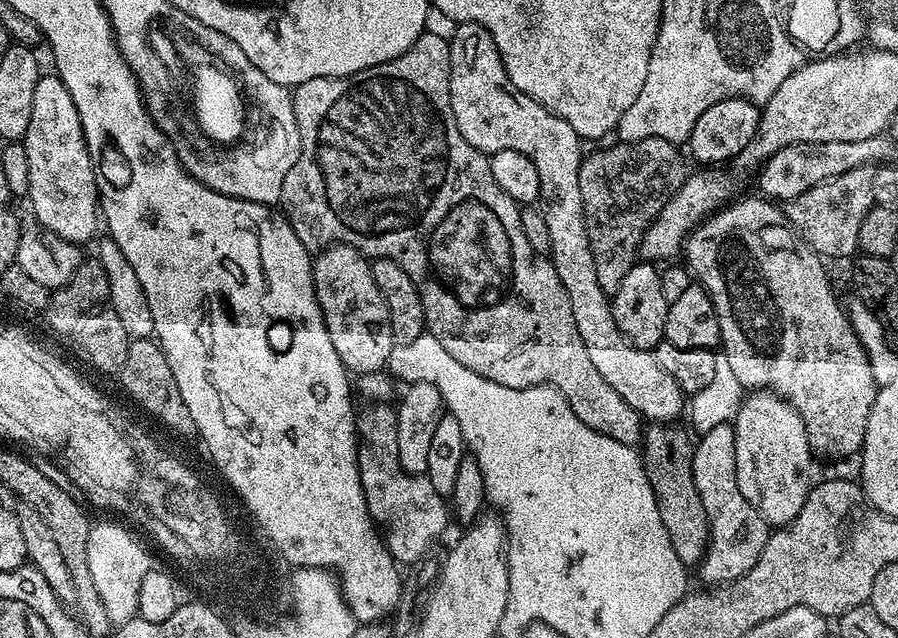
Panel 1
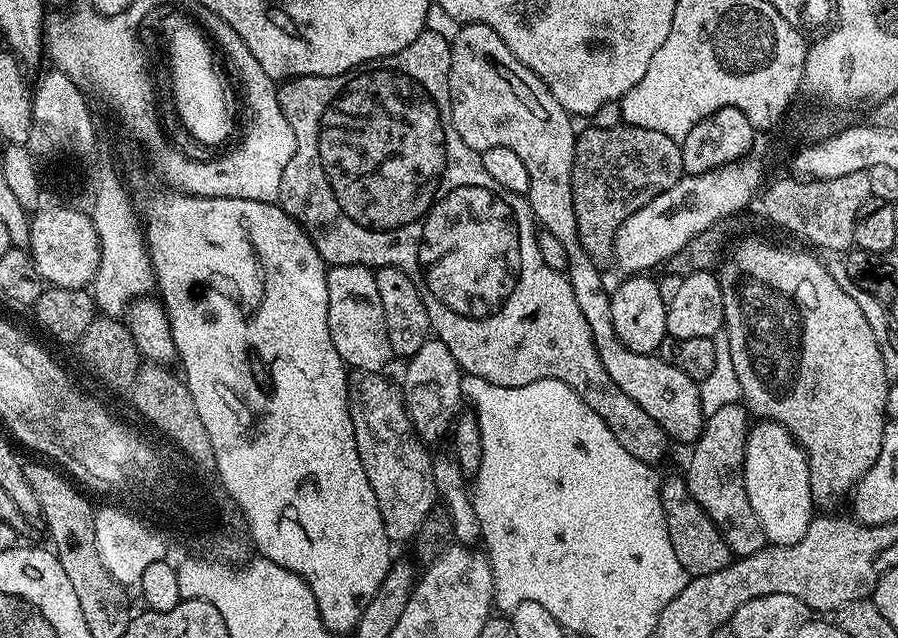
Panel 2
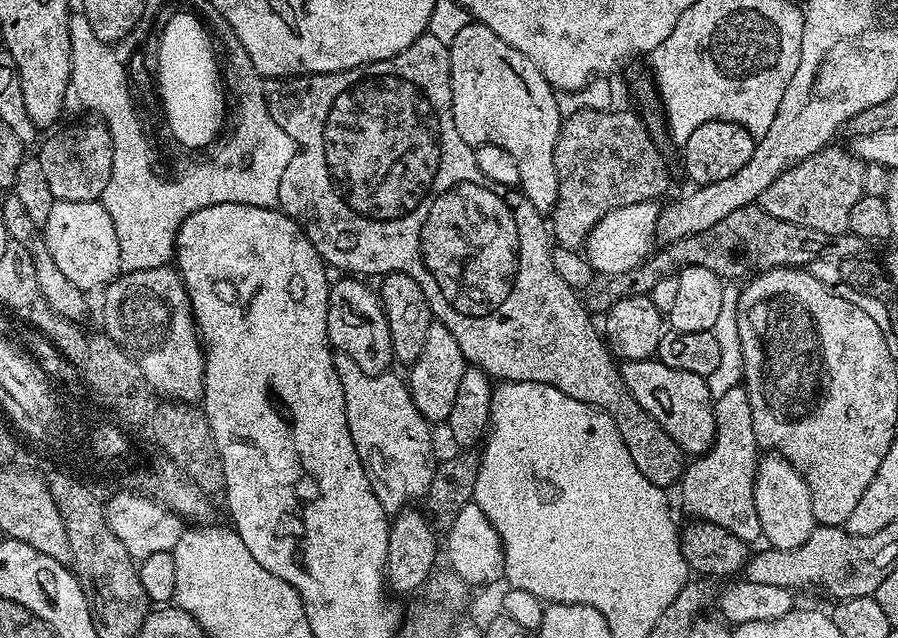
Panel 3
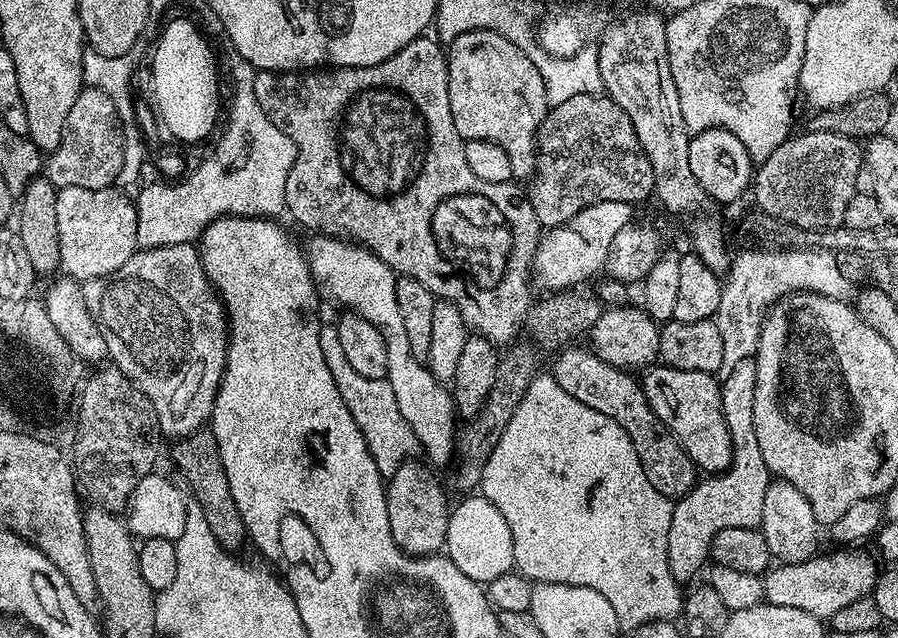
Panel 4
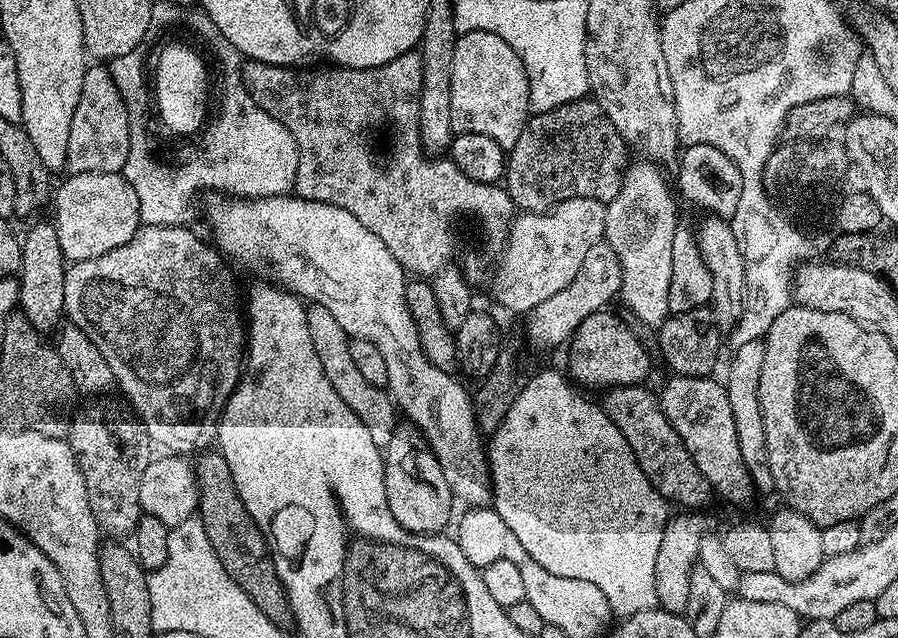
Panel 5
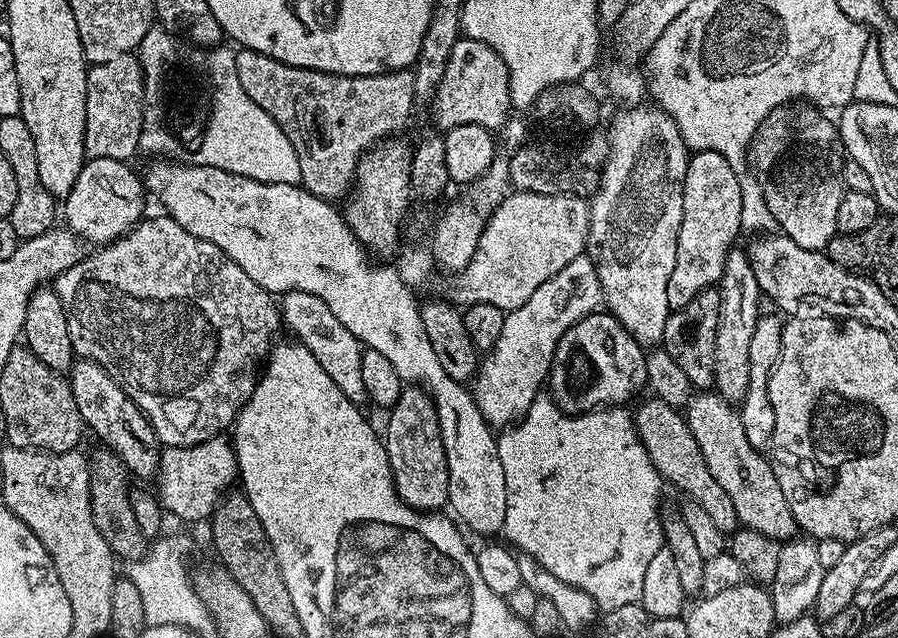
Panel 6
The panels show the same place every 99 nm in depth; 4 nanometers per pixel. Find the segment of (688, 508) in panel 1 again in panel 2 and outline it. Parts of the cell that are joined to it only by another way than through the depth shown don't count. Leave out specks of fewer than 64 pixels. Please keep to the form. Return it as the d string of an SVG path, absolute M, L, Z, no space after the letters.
M683 475L672 476L660 485L662 510L665 511L666 530L670 534L670 546L674 546L674 554L678 562L687 570L689 577L718 574L726 565L732 563L734 557L730 546L718 526L702 510L702 506L692 497L688 489L688 481Z

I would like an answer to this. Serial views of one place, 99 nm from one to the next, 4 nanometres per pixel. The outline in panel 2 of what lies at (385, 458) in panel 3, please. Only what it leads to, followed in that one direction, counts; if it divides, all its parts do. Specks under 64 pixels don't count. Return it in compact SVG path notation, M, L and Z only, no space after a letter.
M353 373L349 377L348 409L354 422L355 444L358 446L359 461L362 462L366 478L374 490L379 512L382 514L385 535L394 540L411 541L421 528L433 508L437 505L438 494L434 486L435 461L426 450L427 445L420 439L406 410L403 389L392 384L381 373Z

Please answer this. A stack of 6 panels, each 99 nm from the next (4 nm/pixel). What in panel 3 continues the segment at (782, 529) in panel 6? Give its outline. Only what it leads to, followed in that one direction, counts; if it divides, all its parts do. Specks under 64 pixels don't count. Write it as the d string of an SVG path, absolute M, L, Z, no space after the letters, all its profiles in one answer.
M655 358L629 360L621 363L620 373L622 382L626 382L626 390L630 390L630 394L634 394L638 406L642 406L642 410L646 410L656 419L658 426L662 426L662 430L666 430L666 434L670 434L670 438L674 438L674 442L680 447L681 452L695 458L708 451L716 433L716 423L714 422L714 397L710 394L705 377L698 374L686 374L686 370L674 370Z

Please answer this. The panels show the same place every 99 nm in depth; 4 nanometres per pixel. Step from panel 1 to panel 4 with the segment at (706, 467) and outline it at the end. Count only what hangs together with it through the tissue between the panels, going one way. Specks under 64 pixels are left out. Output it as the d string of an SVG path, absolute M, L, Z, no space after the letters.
M755 359L738 362L730 374L722 377L719 385L722 414L726 418L726 430L730 430L732 461L724 472L697 479L693 488L672 505L666 554L670 574L681 582L687 582L704 563L709 563L714 534L718 534L718 530L760 527L762 505L770 483L770 473L754 431L754 386L758 386Z

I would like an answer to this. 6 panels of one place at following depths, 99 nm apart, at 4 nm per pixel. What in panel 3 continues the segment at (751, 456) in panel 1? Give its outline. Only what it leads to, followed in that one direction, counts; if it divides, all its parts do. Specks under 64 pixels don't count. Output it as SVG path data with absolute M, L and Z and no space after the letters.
M778 454L765 455L756 468L754 506L758 510L758 522L762 522L763 539L768 539L767 543L778 550L794 550L802 546L818 526L806 482L798 470Z

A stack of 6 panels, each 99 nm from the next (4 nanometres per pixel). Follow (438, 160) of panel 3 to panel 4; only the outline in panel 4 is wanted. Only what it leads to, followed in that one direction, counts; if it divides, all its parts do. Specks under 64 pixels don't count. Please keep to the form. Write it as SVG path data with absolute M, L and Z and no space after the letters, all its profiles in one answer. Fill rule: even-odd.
M428 34L419 36L414 42L410 42L402 50L398 50L398 54L386 58L386 62L378 62L378 66L362 66L361 68L328 66L323 70L301 70L299 72L265 72L260 70L257 71L256 77L254 78L254 98L258 98L258 103L262 105L262 110L266 110L266 118L270 118L270 122L274 122L274 126L278 126L278 130L282 130L282 134L289 136L296 144L294 166L290 170L290 178L286 178L286 202L284 203L284 206L287 215L292 215L302 227L309 228L309 233L347 238L357 244L362 244L364 247L369 248L369 250L371 250L371 252L382 262L386 262L386 266L390 266L393 272L402 276L409 276L410 278L418 278L418 282L422 282L422 286L426 286L426 290L430 290L433 296L442 300L448 300L455 306L458 310L458 314L462 314L464 324L468 329L473 333L484 336L495 346L507 346L517 339L518 333L521 331L524 322L524 316L534 303L534 295L532 296L533 285L530 283L530 269L533 260L536 258L536 247L540 244L542 229L538 222L538 218L534 214L532 204L529 202L527 195L522 191L519 183L509 182L507 184L495 184L494 182L482 182L482 178L478 178L470 171L470 166L466 162L466 150L464 149L465 140L458 134L458 130L454 126L454 118L450 114L448 58L439 39L433 38ZM568 346L555 357L556 369L554 375L558 386L570 394L570 398L578 398L590 410L598 410L598 414L606 414L606 418L614 418L622 430L634 442L634 454L645 471L646 479L658 494L669 498L679 498L693 488L698 479L698 469L695 462L686 454L686 450L674 438L672 431L654 414L654 410L646 402L643 383L635 375L629 374L623 368L615 368L587 347L576 348Z

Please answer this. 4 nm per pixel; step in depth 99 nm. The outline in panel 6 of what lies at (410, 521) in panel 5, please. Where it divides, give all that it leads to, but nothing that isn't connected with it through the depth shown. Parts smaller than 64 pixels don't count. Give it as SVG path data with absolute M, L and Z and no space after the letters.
M419 386L401 387L400 397L392 403L387 416L388 433L383 433L382 439L388 452L392 481L401 502L421 512L443 509L448 502L450 474L431 395Z

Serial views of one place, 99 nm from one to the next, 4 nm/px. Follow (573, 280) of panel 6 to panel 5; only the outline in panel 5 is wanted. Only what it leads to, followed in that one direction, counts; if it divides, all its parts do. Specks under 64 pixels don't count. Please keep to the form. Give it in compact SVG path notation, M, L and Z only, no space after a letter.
M606 242L590 246L590 254L586 254L586 262L582 262L580 273L558 294L551 295L544 302L538 302L538 306L531 308L526 314L528 320L524 328L528 331L528 344L532 348L556 348L571 340L572 333L590 314L603 312L608 304L620 295L622 284L622 266L618 262L618 254Z

